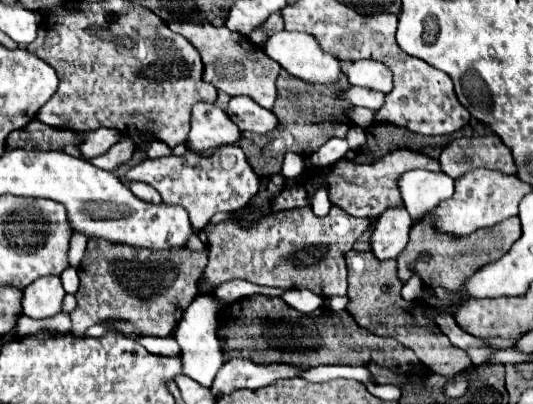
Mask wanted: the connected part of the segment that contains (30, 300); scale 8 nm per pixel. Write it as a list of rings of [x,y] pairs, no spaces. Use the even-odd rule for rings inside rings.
[[[58,276],[38,278],[24,289],[22,314],[34,320],[52,318],[61,312],[64,296],[66,292],[60,288]]]

